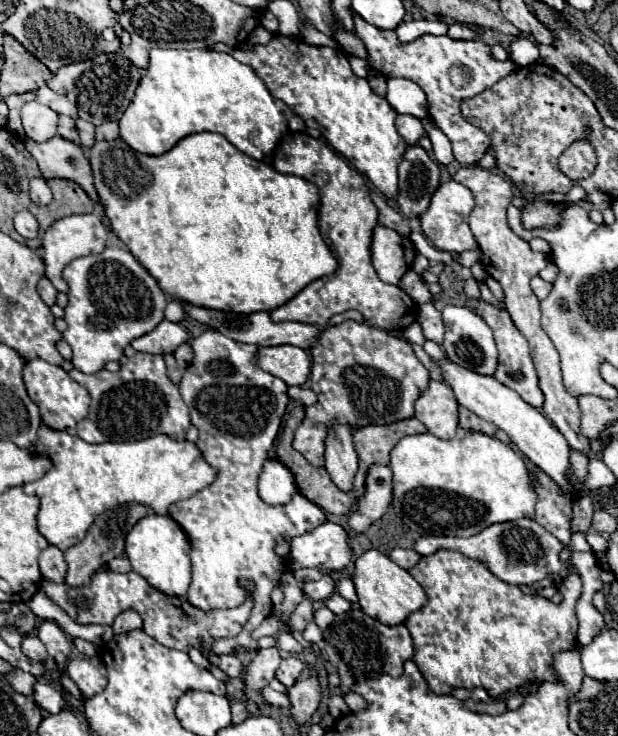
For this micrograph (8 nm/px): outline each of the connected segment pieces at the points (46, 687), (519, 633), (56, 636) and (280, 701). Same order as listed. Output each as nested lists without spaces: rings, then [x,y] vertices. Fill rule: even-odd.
[[[38,681],[34,685],[34,701],[48,713],[58,713],[62,711],[64,707],[64,697],[62,697],[62,691],[56,689],[54,685],[50,683],[44,683],[44,681]]]
[[[440,549],[428,557],[422,557],[420,563],[410,569],[410,575],[426,591],[428,603],[426,607],[408,615],[404,625],[414,639],[414,663],[424,675],[430,691],[436,695],[448,695],[456,687],[484,687],[490,697],[498,699],[508,691],[520,689],[524,683],[556,681],[556,673],[552,669],[556,651],[568,651],[578,645],[578,621],[574,605],[582,593],[582,583],[574,573],[562,581],[564,601],[560,605],[544,597],[524,595],[516,585],[496,579],[496,575],[492,575],[480,561],[468,559],[458,551]]]
[[[44,621],[40,627],[40,641],[46,645],[48,655],[54,657],[56,661],[56,669],[64,671],[66,667],[66,659],[70,655],[70,641],[66,637],[66,633],[52,621]]]
[[[268,687],[268,689],[264,689],[264,695],[266,695],[268,703],[270,703],[270,705],[274,705],[274,707],[284,707],[284,709],[288,709],[288,707],[290,707],[290,699],[288,699],[286,695],[282,695],[282,693],[272,691],[270,687]]]

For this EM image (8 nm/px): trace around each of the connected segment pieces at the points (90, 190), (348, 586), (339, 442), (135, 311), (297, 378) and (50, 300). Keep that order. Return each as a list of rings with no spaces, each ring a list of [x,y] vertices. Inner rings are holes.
[[[56,135],[44,143],[24,139],[24,147],[28,147],[30,155],[38,161],[38,167],[46,179],[72,179],[98,203],[98,195],[92,185],[92,169],[80,145]]]
[[[342,579],[340,583],[338,583],[338,593],[344,597],[344,599],[348,599],[350,603],[356,603],[356,589],[354,589],[354,583],[352,583],[352,579]]]
[[[332,423],[326,435],[326,471],[330,473],[332,481],[342,489],[348,491],[354,481],[354,473],[358,469],[358,457],[352,445],[352,429],[342,423]]]
[[[106,247],[100,255],[74,259],[64,269],[64,281],[70,291],[64,309],[68,329],[62,337],[72,347],[72,365],[82,373],[96,373],[108,361],[118,361],[132,339],[146,335],[164,319],[164,293],[126,249]]]
[[[294,345],[260,347],[260,369],[282,379],[286,385],[304,385],[310,375],[310,359],[304,349]]]
[[[42,277],[40,283],[38,283],[38,295],[40,295],[42,301],[50,307],[50,305],[56,303],[56,295],[58,295],[58,291],[56,291],[56,287],[52,287],[52,283],[50,283],[46,277]]]

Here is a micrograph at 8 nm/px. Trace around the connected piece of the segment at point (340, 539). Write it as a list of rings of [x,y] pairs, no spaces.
[[[322,523],[310,533],[298,535],[290,543],[290,567],[314,567],[320,571],[340,571],[350,563],[350,535],[336,523]]]

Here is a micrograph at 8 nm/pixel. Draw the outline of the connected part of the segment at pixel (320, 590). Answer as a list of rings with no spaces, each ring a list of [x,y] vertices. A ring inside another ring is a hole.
[[[324,575],[320,581],[312,581],[312,583],[304,583],[302,585],[304,595],[308,595],[312,601],[322,601],[328,599],[328,595],[334,593],[334,581],[332,577]]]

